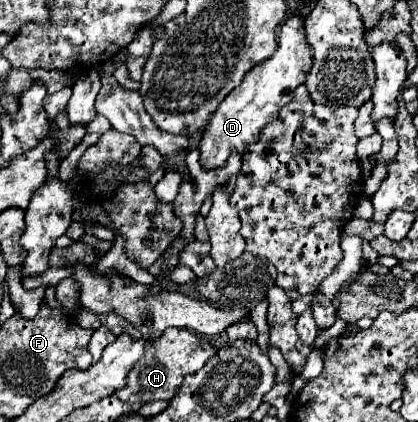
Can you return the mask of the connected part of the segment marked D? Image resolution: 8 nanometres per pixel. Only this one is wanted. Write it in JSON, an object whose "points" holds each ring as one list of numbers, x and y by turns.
{"points":[[291,17,279,29,277,51,273,53,273,57,253,67,245,75,241,85,229,97,225,97,221,101,221,107,217,107,217,111,213,113,199,141,201,169,211,171,211,169,223,167,233,149,237,153,243,153,245,145,255,143,259,139,261,129,273,119,277,119,279,109,285,107,293,99,293,91,297,89,297,85,305,83,309,69,311,69,311,45,305,39,303,19]]}

